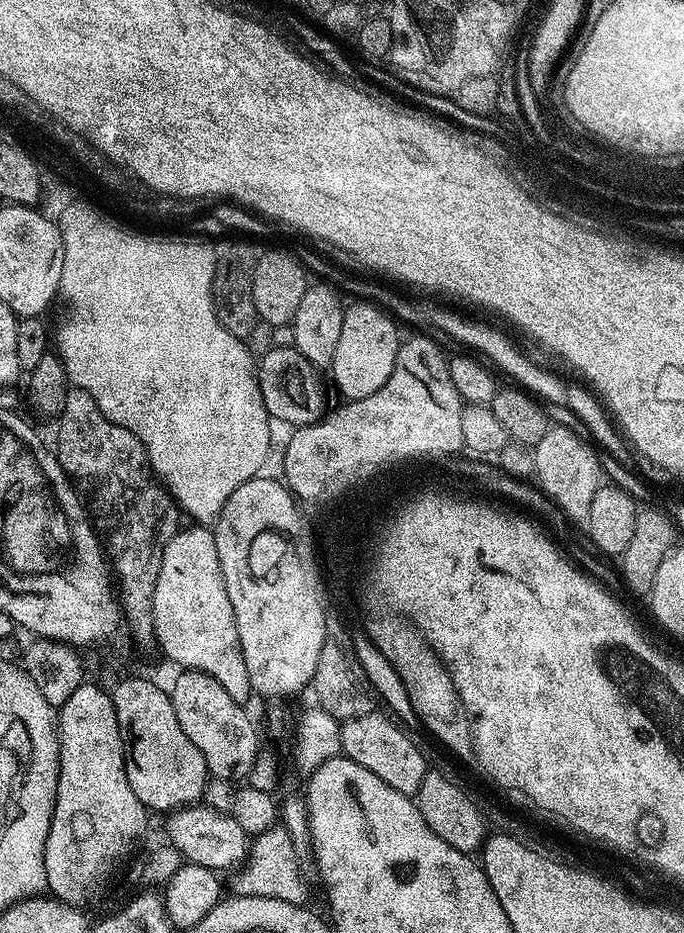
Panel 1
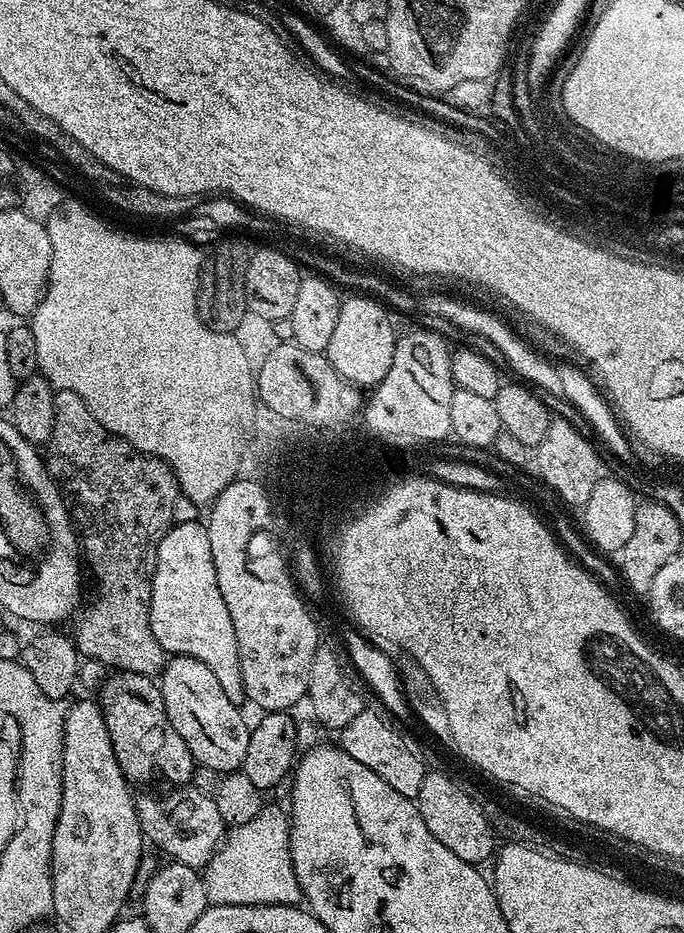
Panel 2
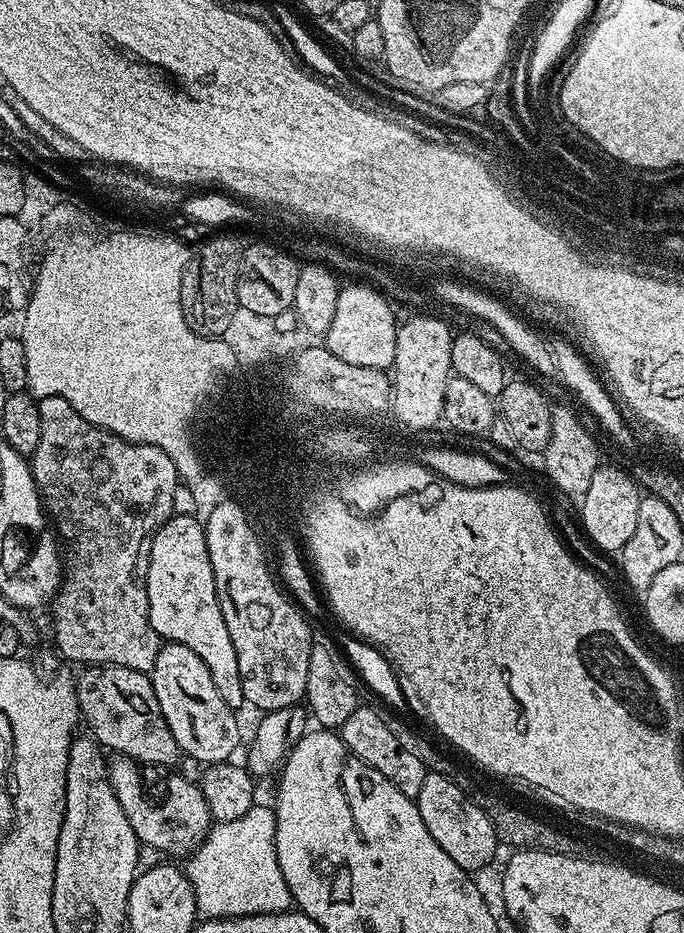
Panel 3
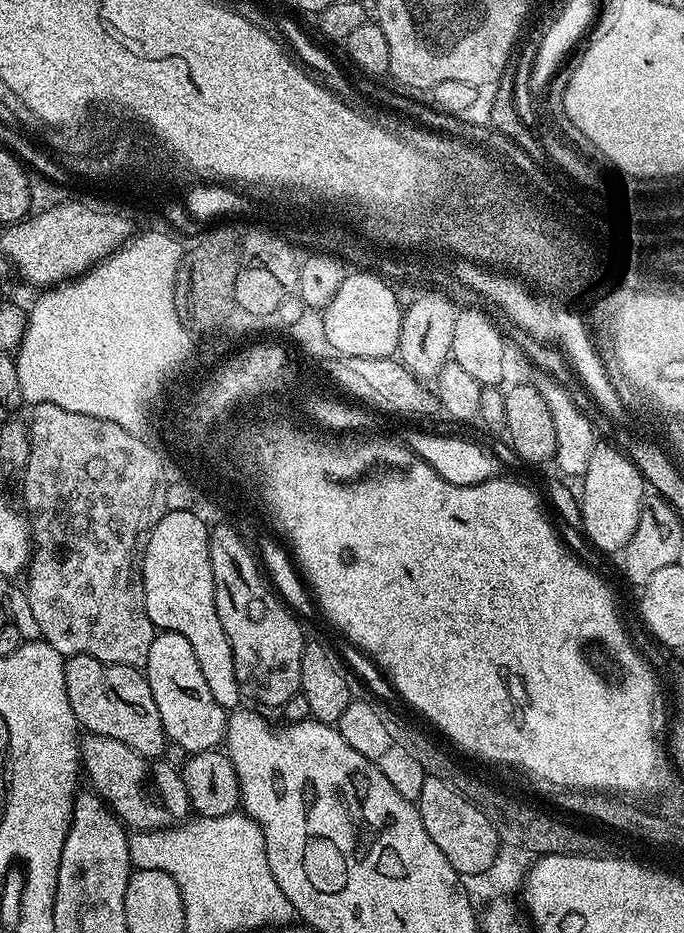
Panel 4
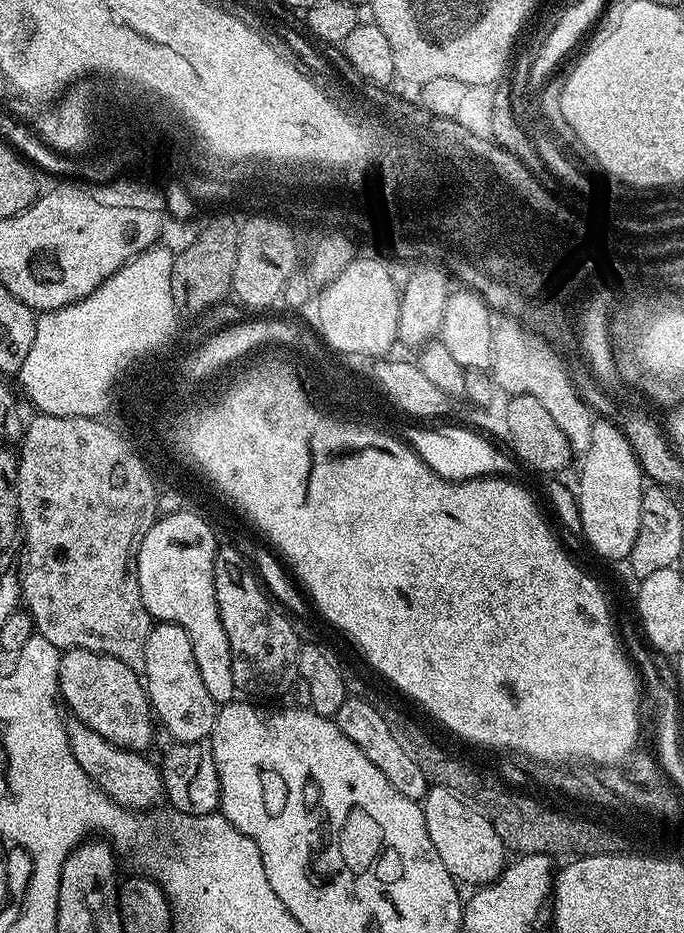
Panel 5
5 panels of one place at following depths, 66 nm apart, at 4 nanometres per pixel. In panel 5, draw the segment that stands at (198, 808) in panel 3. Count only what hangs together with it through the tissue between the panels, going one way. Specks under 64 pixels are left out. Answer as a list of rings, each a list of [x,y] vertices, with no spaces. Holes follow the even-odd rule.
[[[75,718],[69,719],[64,725],[68,741],[74,754],[74,762],[86,770],[86,774],[97,784],[115,804],[120,804],[129,810],[152,810],[157,807],[159,800],[165,799],[164,778],[160,775],[159,767],[151,764],[147,755],[131,752],[125,748],[114,746],[114,742],[106,742],[102,734],[90,730]]]

